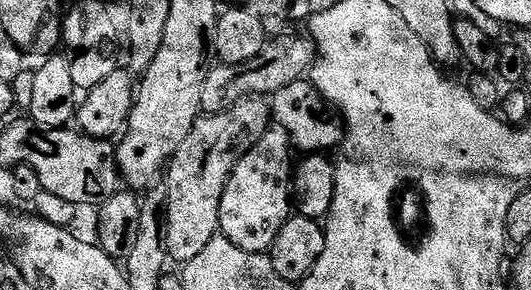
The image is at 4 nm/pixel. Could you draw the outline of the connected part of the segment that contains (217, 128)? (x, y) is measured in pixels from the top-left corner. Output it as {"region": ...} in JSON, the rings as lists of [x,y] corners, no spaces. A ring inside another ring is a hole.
{"region":[[[264,97],[243,99],[217,115],[204,115],[186,133],[186,141],[178,145],[166,168],[168,222],[164,225],[164,247],[173,264],[186,265],[210,245],[220,229],[222,193],[238,165],[238,161],[273,126],[272,109]]]}

